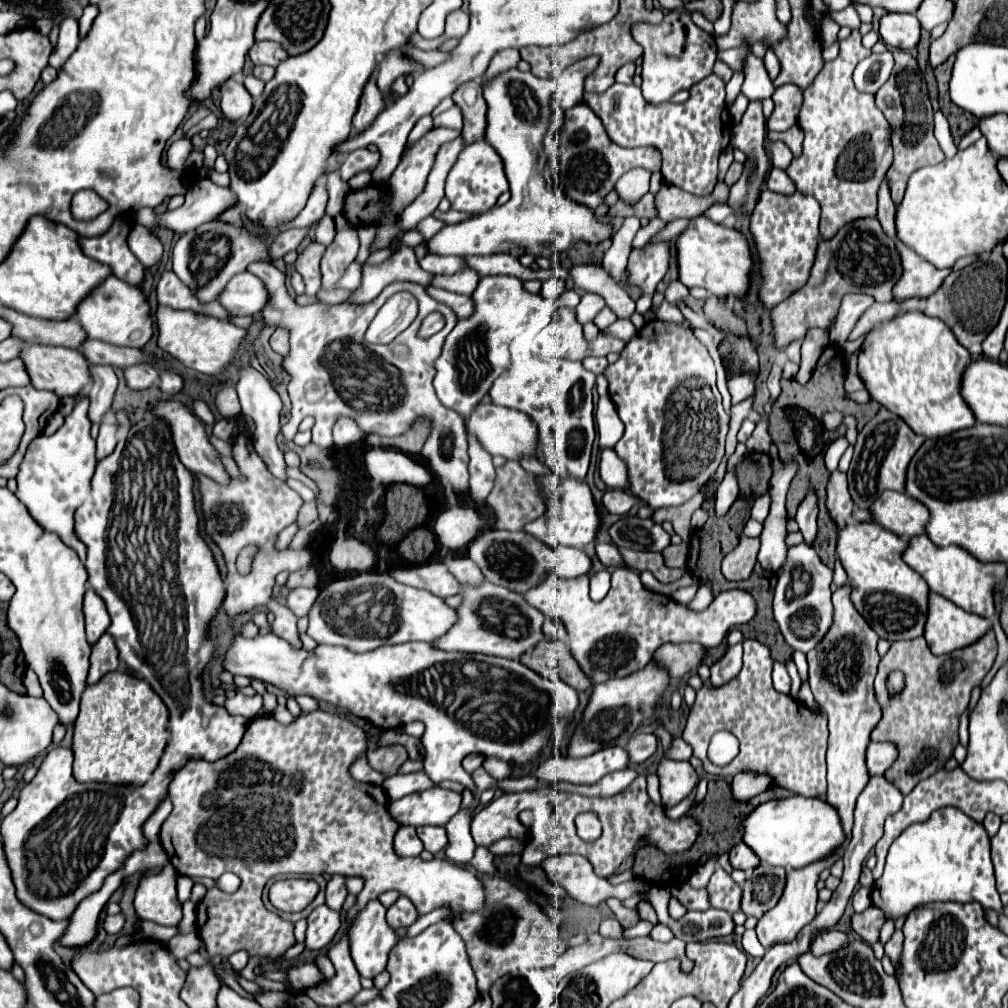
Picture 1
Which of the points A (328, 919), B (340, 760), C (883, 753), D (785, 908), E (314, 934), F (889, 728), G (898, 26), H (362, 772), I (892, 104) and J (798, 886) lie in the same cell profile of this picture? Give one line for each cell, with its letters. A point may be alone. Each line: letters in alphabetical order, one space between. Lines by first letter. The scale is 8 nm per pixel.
A E
B
C
D J
F
G
H
I

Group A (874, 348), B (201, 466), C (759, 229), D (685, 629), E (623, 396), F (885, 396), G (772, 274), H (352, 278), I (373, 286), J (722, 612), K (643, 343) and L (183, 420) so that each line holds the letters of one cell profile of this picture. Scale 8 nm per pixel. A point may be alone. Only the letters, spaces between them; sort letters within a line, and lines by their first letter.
A F
B L
C G
D J
E K
H
I

